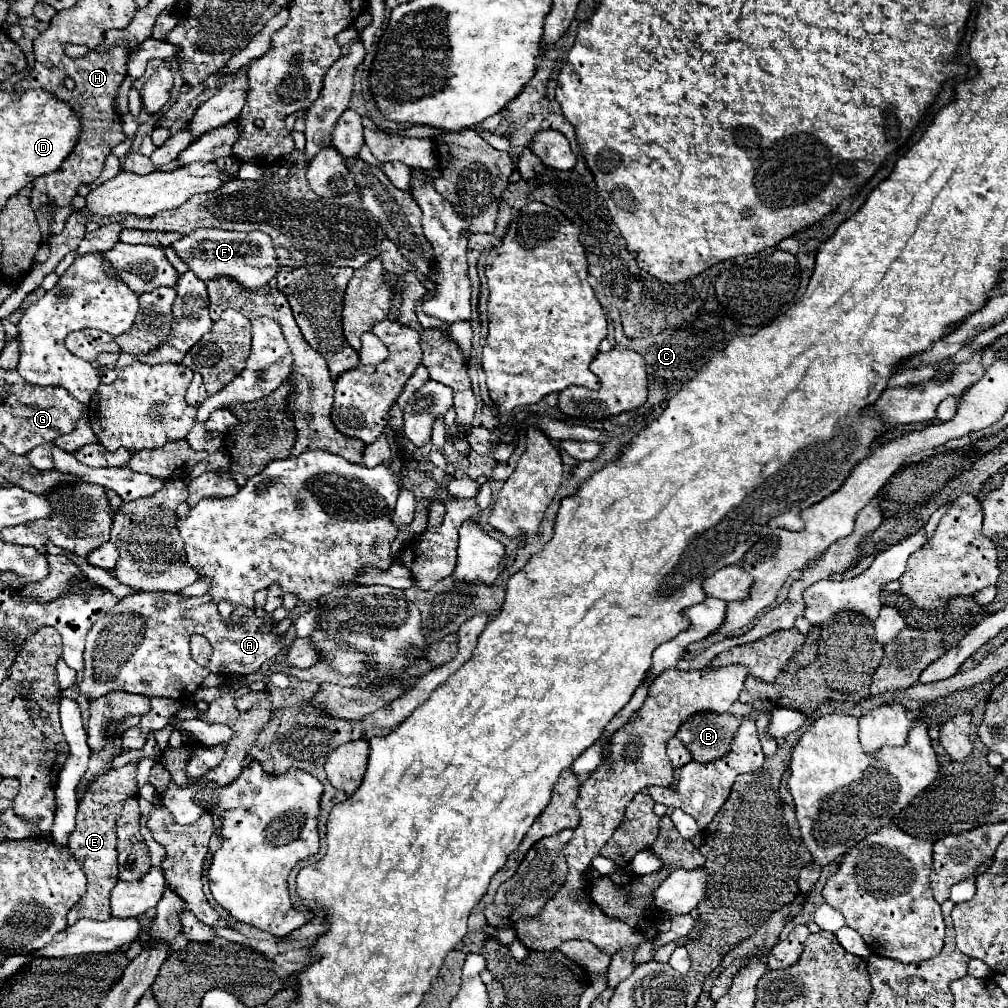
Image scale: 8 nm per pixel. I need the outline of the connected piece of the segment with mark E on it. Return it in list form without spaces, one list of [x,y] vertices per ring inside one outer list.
[[[128,763],[116,771],[106,771],[100,775],[86,791],[84,799],[78,803],[76,831],[70,837],[68,849],[74,859],[80,859],[82,869],[88,877],[88,889],[82,899],[70,909],[68,925],[76,923],[82,917],[106,921],[112,917],[110,911],[110,893],[118,883],[118,859],[116,859],[116,819],[120,817],[122,805],[126,799],[138,793],[136,787],[136,763]]]

